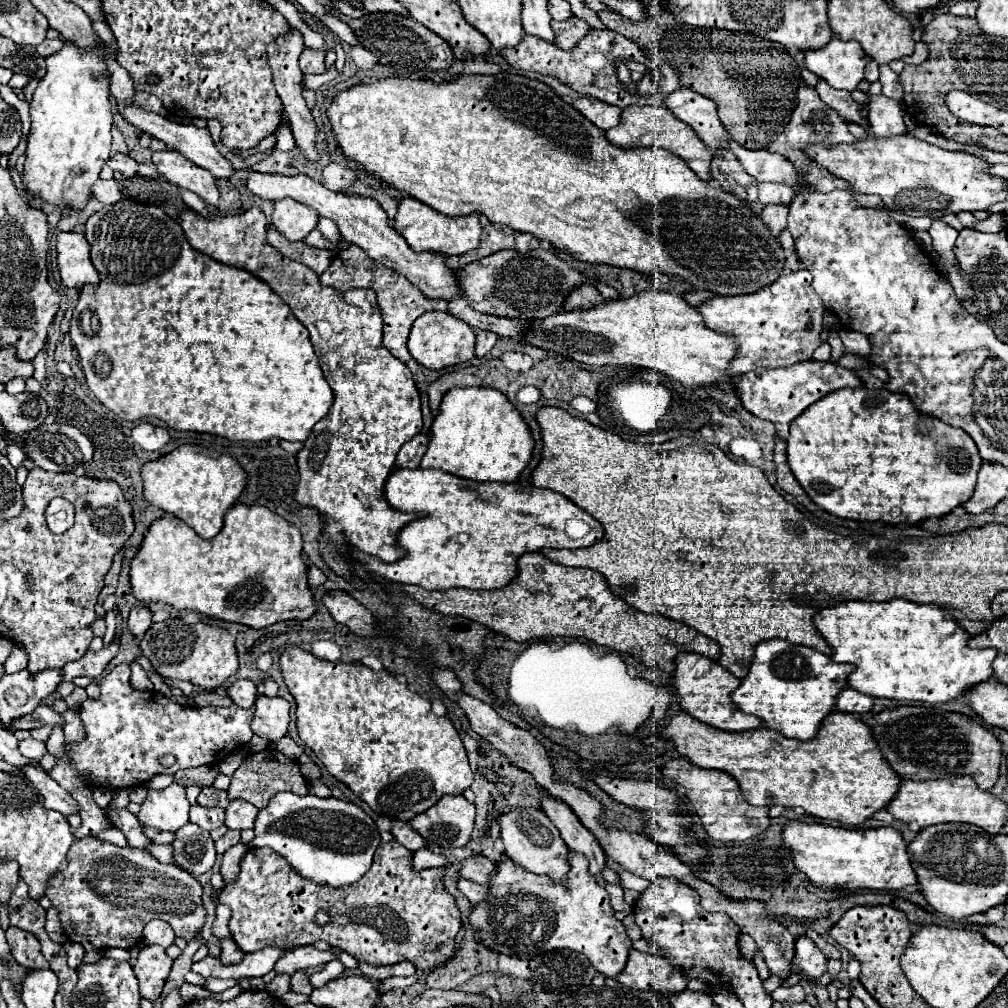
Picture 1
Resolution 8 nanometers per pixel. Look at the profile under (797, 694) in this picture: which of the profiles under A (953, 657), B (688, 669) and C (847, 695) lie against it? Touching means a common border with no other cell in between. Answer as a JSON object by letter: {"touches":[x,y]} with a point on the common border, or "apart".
{"A":{"touches":[843,662]},"B":{"touches":[739,708]},"C":{"touches":[836,695]}}

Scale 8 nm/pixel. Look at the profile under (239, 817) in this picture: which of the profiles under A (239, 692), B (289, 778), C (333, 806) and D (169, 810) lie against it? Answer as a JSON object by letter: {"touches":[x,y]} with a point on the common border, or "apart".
{"A":"apart","B":{"touches":[246,801]},"C":{"touches":[255,818]},"D":"apart"}

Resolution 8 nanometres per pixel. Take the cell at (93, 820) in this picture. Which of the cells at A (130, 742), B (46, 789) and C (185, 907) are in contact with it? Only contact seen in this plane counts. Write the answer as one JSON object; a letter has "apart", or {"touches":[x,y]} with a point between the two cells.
{"A":{"touches":[81,788]},"B":{"touches":[76,802]},"C":{"touches":[83,836]}}

